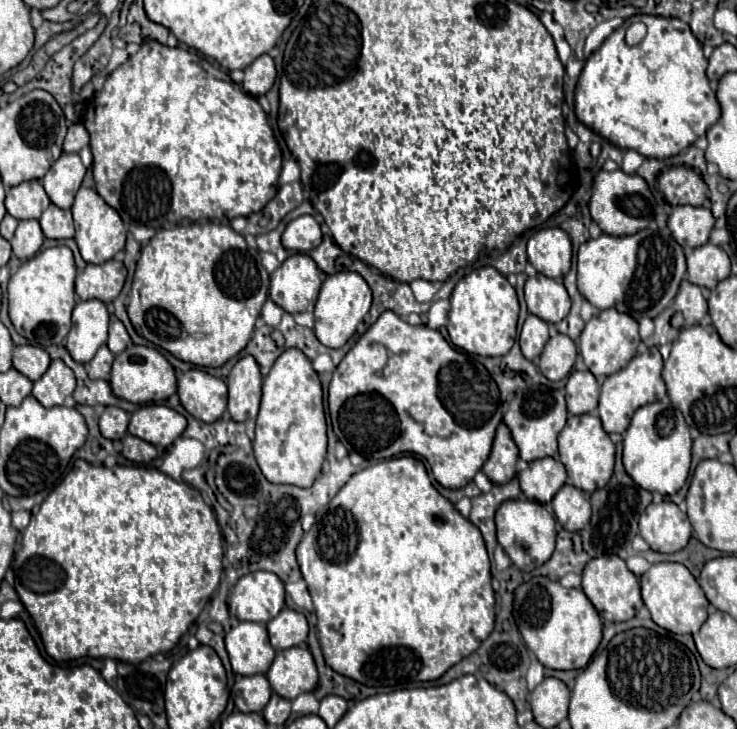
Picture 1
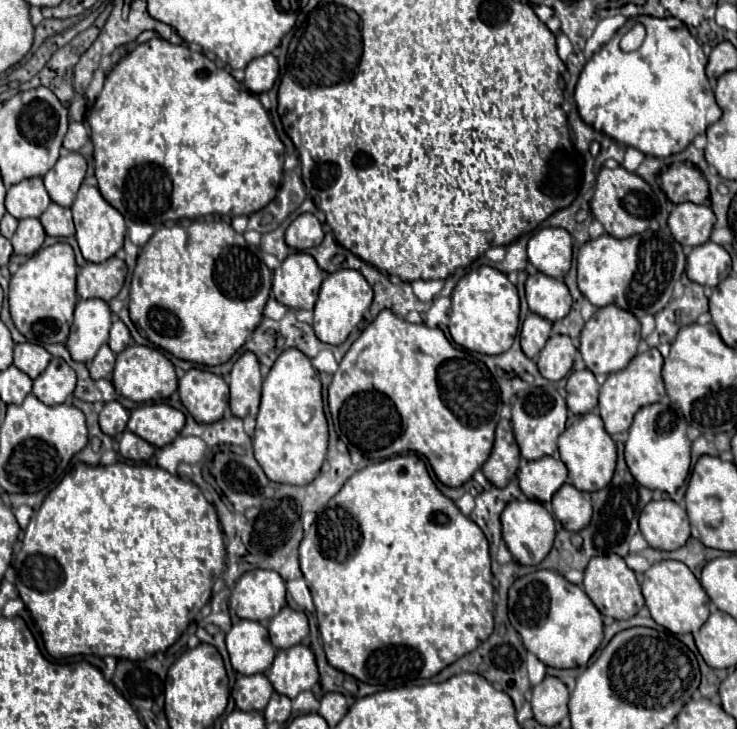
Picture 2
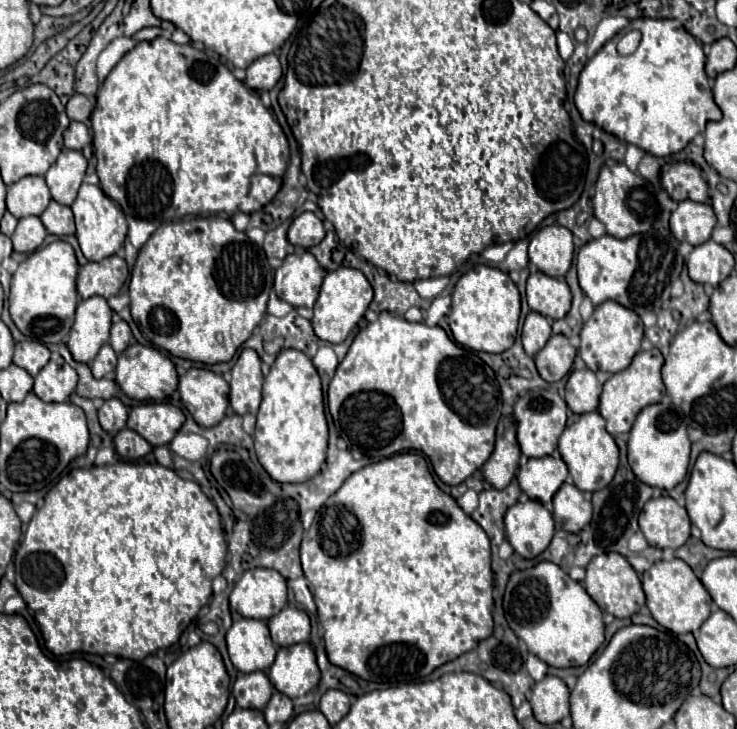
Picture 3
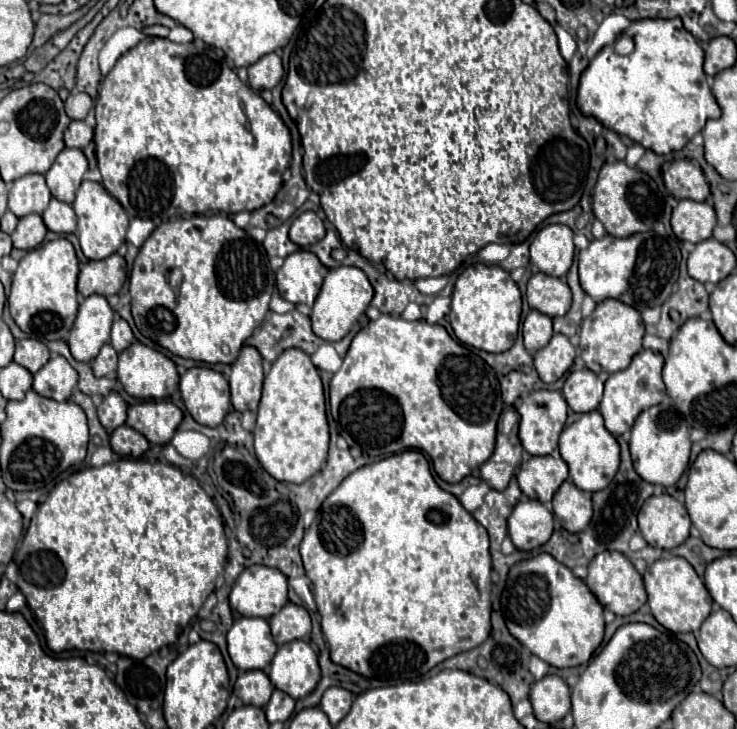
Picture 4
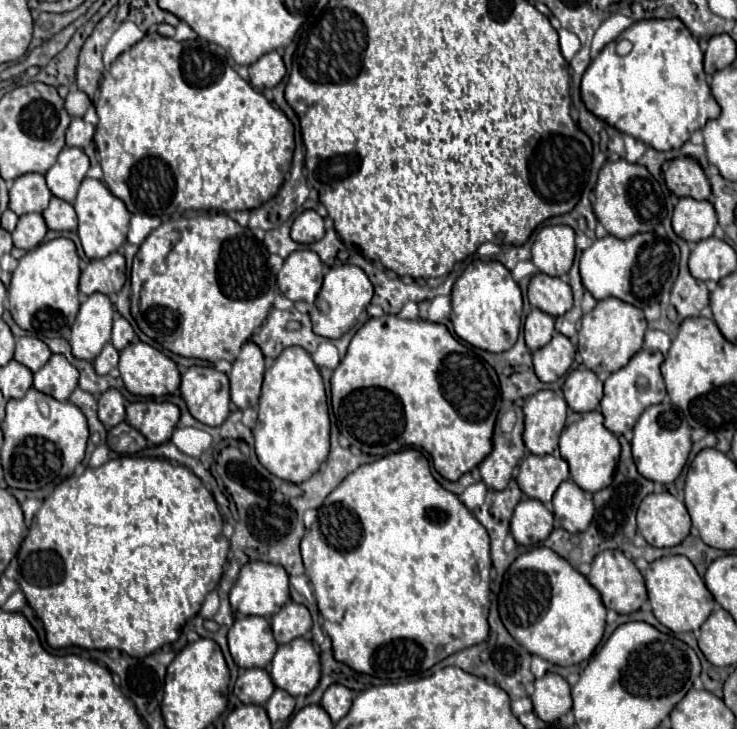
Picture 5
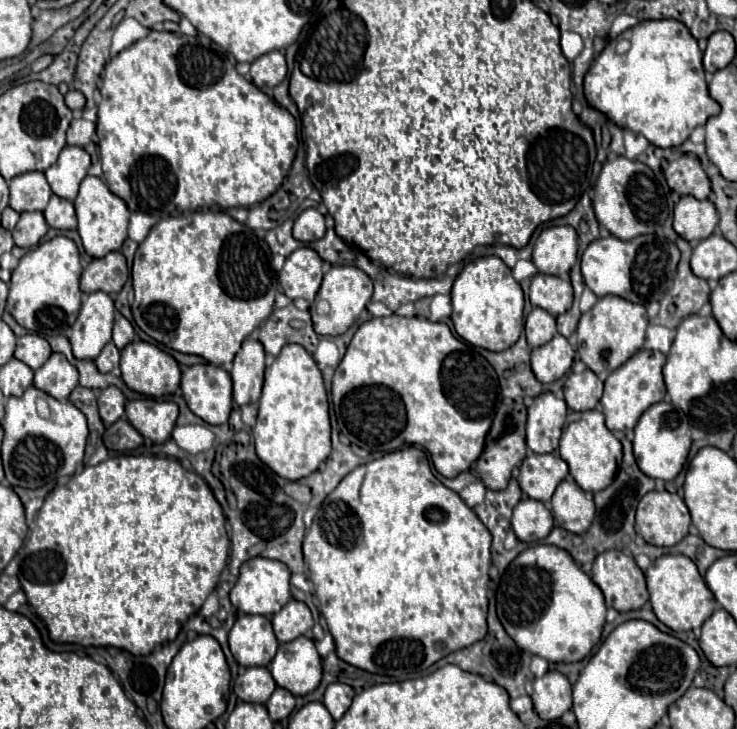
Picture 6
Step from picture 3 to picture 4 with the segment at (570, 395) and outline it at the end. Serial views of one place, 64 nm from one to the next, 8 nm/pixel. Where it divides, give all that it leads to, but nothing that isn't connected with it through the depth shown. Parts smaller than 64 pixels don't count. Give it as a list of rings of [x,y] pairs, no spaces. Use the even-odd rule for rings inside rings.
[[[588,368],[574,370],[564,382],[562,394],[574,412],[592,412],[602,400],[604,384]]]

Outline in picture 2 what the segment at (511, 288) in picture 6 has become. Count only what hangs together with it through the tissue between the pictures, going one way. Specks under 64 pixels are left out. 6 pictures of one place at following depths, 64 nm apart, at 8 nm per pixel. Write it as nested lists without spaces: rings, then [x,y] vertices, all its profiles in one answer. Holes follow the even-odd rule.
[[[478,266],[458,280],[451,296],[448,330],[458,346],[480,354],[502,354],[512,346],[518,332],[520,300],[516,286],[504,272],[492,266]]]

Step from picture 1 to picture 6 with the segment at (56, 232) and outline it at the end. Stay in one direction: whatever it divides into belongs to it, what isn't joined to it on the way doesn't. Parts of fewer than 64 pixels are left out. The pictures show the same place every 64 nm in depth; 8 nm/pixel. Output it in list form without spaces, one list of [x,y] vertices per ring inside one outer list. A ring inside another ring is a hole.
[[[52,194],[50,202],[48,202],[48,206],[44,210],[44,218],[46,218],[48,226],[52,226],[56,230],[74,230],[76,228],[74,204],[56,194]]]

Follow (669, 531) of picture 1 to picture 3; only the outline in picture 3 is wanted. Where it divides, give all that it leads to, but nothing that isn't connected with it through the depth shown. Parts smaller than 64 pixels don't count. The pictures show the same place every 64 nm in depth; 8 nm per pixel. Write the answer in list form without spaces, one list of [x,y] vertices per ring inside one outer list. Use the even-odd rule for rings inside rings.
[[[650,498],[638,518],[640,530],[650,546],[680,548],[690,538],[690,518],[674,498]]]

